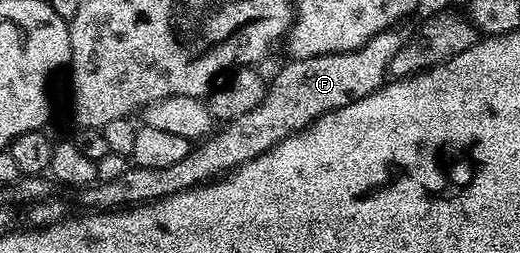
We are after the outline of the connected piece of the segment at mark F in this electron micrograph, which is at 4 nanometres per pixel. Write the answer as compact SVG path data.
M396 28L385 29L355 51L288 60L288 64L280 69L274 81L266 88L265 97L258 107L253 107L238 119L226 122L220 128L221 131L219 129L210 134L183 159L163 168L130 166L114 179L103 179L92 185L82 186L78 190L80 201L87 209L118 209L147 203L208 182L244 162L253 161L271 146L305 129L323 114L339 107L347 107L347 103L363 99L386 84L391 59L403 44L403 37L397 32Z

